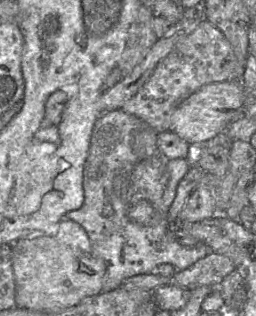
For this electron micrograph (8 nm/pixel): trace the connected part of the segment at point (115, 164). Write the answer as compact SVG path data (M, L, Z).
M120 109L102 113L96 120L88 156L83 171L84 202L77 210L64 215L79 224L88 235L93 252L106 263L102 292L110 292L121 286L129 277L155 273L160 264L168 263L176 270L185 270L212 252L203 242L187 247L172 236L168 220L168 210L174 200L177 186L187 173L192 160L175 158L167 160L163 193L156 213L147 224L139 224L128 217L129 208L138 201L145 200L135 190L131 182L131 172L141 160L133 152L135 135L147 125L136 116Z

